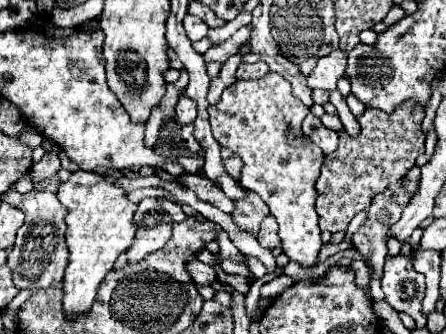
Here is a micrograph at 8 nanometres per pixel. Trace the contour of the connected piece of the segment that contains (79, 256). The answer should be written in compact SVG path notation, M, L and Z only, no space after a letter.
M83 170L73 172L67 182L61 182L57 198L69 210L69 214L65 216L69 264L63 278L63 308L67 316L73 318L75 314L87 312L91 308L101 280L113 268L117 256L129 250L129 246L133 244L133 214L137 210L137 204L133 204L127 198L127 192L115 186L115 182L107 176Z

